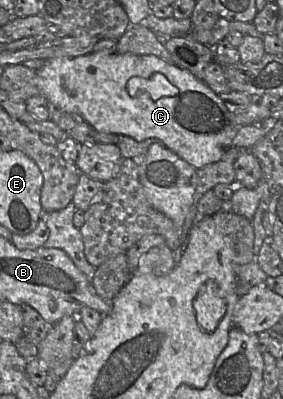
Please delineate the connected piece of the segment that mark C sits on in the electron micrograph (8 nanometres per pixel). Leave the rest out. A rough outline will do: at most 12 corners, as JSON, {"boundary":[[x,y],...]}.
{"boundary":[[154,55],[45,61],[52,107],[158,139],[196,169],[241,127],[207,84]]}

